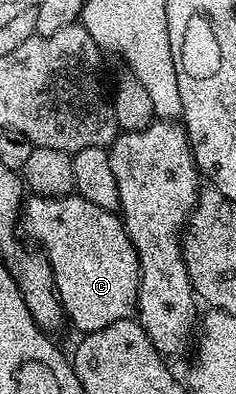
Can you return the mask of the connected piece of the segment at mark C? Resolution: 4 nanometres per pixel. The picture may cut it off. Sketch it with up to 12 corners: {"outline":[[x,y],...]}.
{"outline":[[29,195],[39,246],[69,325],[127,320],[138,254],[115,212]]}

